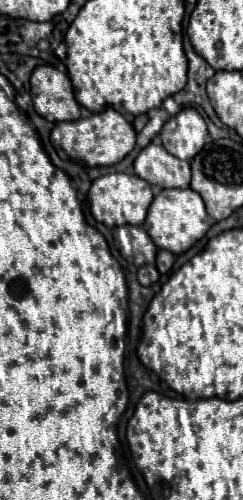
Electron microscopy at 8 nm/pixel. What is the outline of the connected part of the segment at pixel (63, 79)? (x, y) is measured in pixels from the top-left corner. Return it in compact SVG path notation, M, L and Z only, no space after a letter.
M41 65L33 71L31 97L37 103L35 109L49 113L55 121L77 121L81 117L69 77L53 65Z

